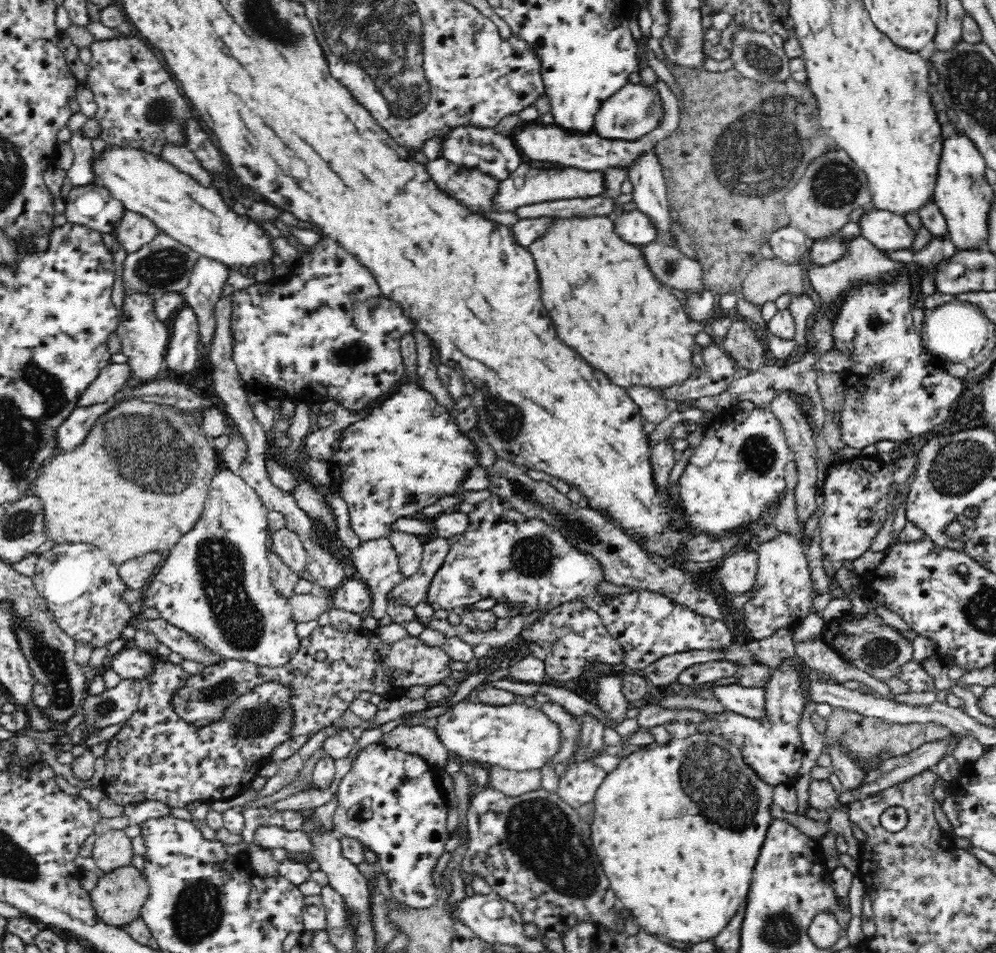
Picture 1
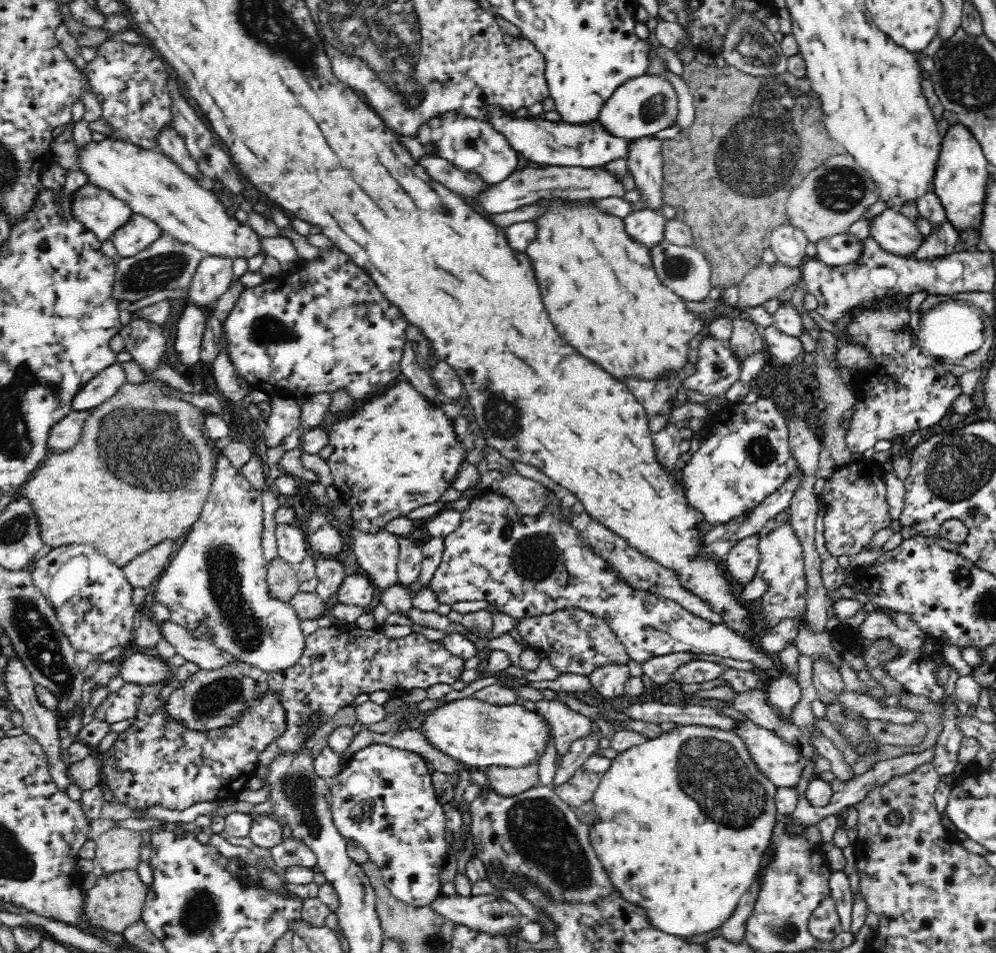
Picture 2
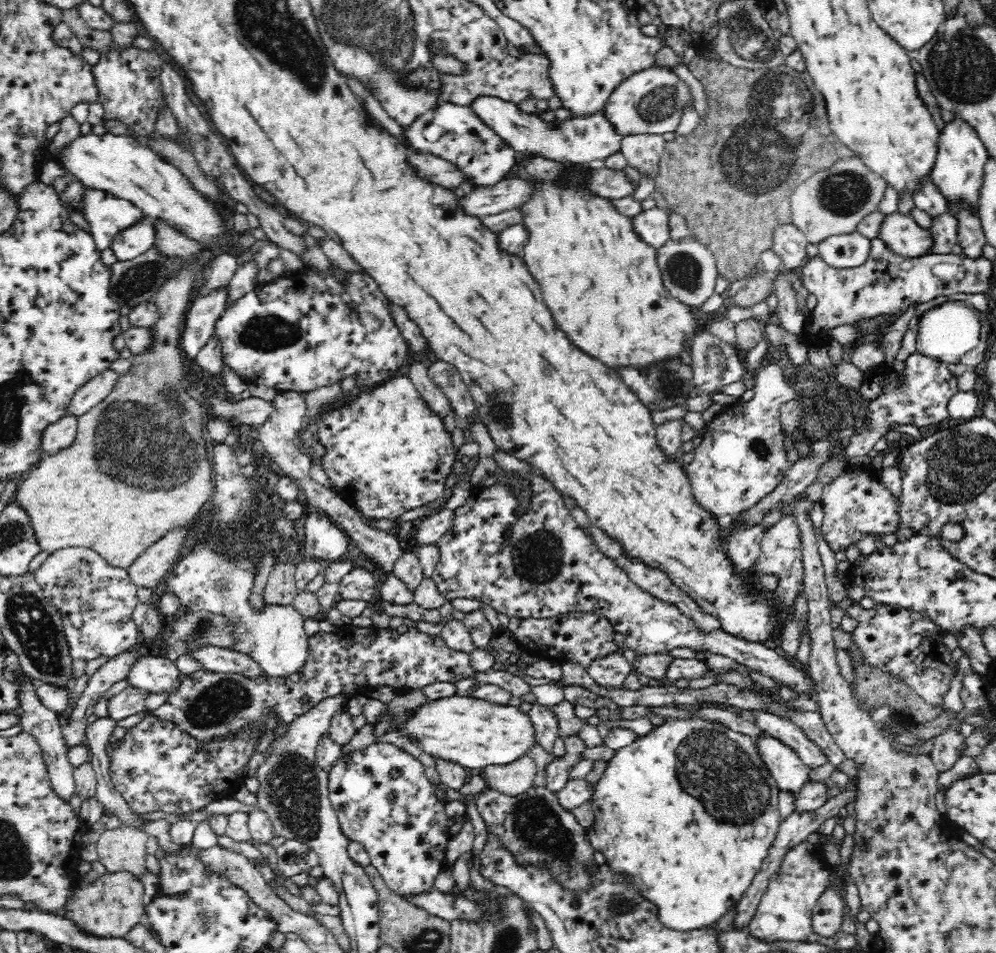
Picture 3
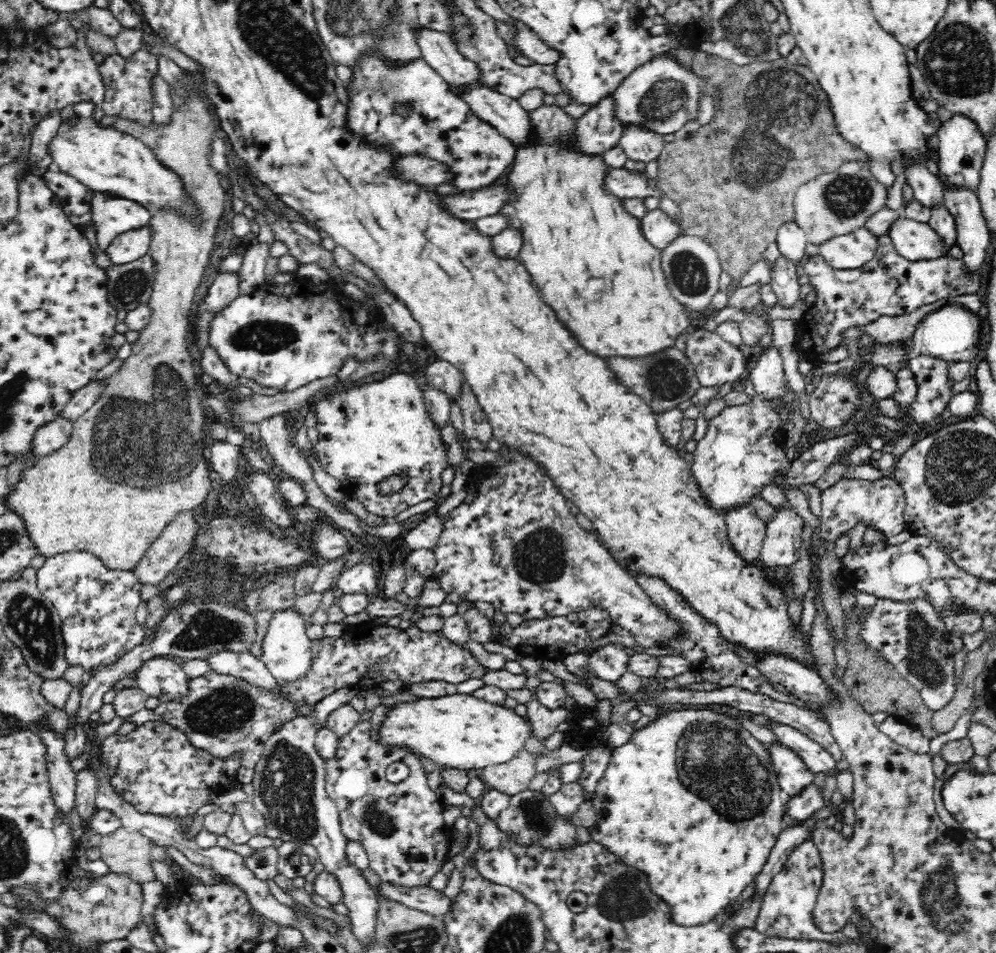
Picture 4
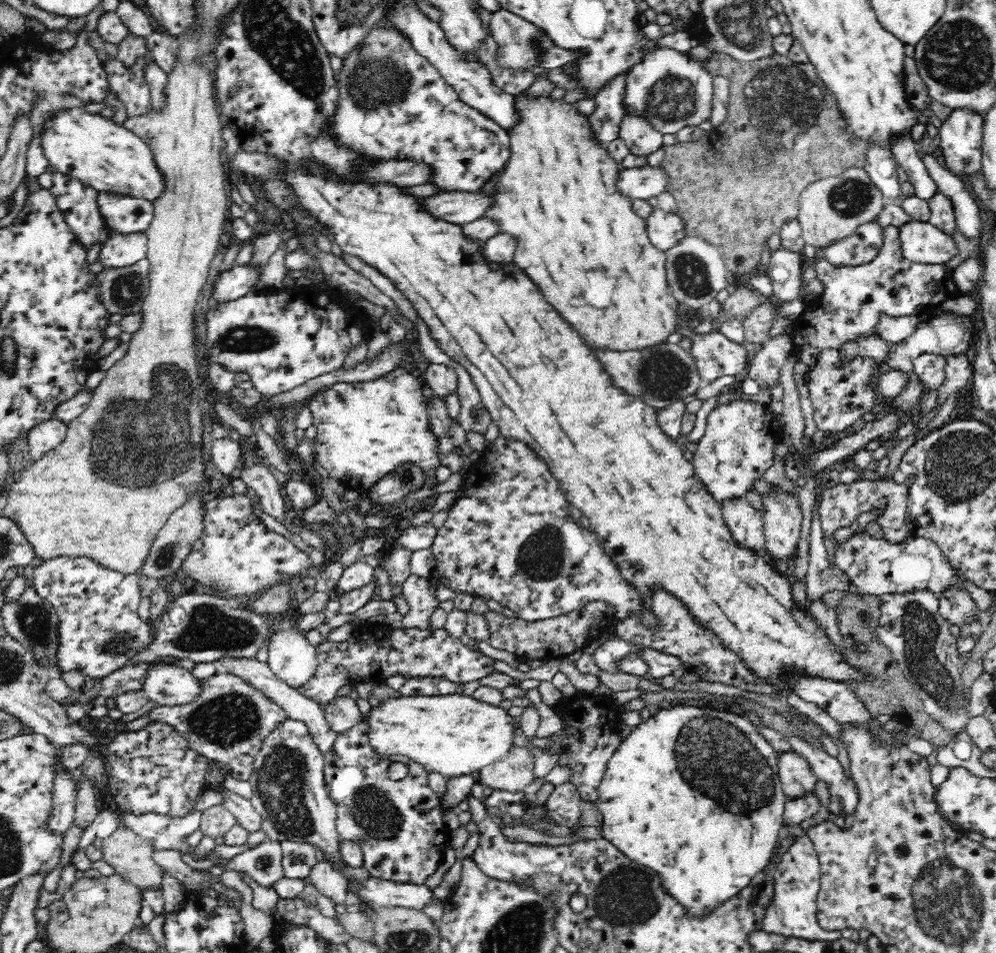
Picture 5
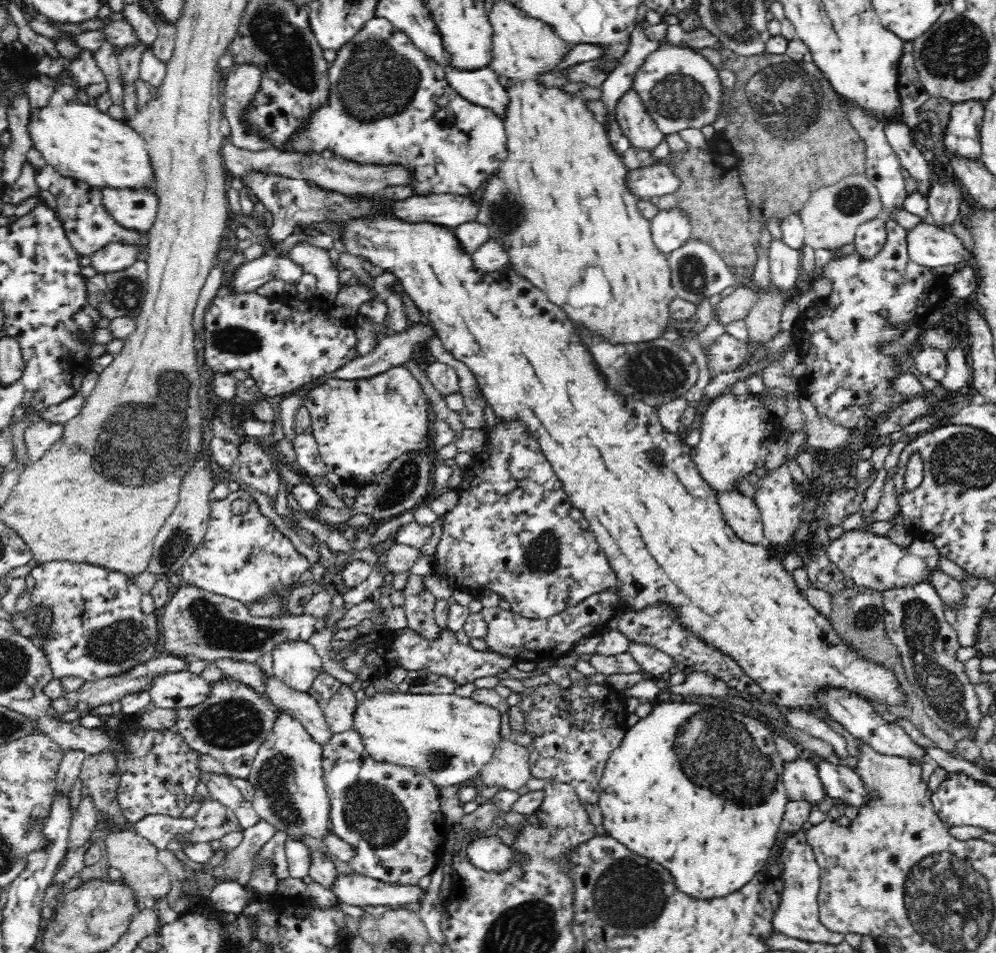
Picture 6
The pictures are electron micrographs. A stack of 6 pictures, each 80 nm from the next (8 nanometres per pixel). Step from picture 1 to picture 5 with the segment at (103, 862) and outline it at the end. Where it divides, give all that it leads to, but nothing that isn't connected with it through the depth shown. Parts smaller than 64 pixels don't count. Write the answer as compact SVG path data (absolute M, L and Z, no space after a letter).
M126 826L118 827L104 838L101 848L103 860L124 880L136 886L140 894L146 890L162 890L164 869L152 858L154 850Z

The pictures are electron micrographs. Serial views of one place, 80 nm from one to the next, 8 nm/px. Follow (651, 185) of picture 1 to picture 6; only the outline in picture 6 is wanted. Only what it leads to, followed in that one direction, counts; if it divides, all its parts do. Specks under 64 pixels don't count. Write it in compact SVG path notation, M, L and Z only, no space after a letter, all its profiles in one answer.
M634 87L625 90L616 101L614 113L614 120L618 121L632 146L654 150L663 140L664 134L646 110L640 93Z

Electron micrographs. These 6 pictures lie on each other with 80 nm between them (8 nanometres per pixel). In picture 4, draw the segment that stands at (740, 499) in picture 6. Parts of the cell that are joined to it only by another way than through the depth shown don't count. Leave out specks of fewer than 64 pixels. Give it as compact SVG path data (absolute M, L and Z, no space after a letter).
M746 504L722 510L722 513L734 549L740 551L744 559L760 557L765 539L765 523L756 514L756 509Z

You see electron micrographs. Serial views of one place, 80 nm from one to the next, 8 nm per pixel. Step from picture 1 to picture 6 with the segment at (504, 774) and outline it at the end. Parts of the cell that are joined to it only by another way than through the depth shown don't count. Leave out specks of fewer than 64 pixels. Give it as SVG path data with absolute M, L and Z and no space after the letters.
M502 737L495 754L481 769L477 783L482 787L499 786L516 791L531 778L529 750L515 739Z

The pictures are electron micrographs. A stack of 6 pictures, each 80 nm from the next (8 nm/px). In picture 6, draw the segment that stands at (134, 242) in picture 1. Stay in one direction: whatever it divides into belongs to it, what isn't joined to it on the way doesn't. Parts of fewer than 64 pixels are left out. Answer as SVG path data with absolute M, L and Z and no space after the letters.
M110 242L106 248L102 248L91 255L90 266L98 274L107 274L124 270L136 261L137 248L135 246L124 246L117 242Z

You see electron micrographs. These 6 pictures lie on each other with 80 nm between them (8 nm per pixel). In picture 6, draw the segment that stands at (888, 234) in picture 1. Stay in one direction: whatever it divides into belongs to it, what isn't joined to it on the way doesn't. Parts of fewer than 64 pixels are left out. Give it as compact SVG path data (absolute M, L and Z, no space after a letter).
M918 224L904 233L907 252L918 264L928 268L954 266L972 258L962 240L948 228L937 225Z

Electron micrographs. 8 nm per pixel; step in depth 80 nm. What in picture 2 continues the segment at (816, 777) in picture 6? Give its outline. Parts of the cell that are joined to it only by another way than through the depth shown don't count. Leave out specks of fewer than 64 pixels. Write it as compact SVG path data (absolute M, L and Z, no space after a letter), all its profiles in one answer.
M749 719L734 732L744 737L758 767L774 785L778 788L798 788L802 772L806 770L806 762L796 748L776 736L775 732L764 730Z

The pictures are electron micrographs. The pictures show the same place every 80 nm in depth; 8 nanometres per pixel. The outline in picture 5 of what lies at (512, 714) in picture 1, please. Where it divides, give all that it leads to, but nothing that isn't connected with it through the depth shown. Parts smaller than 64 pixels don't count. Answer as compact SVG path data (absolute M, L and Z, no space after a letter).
M460 693L438 696L398 696L386 698L378 706L372 706L368 714L361 715L361 724L366 726L369 745L378 757L405 759L414 762L425 773L440 774L444 780L476 776L488 764L504 758L509 748L514 745L516 733L515 718L508 715L507 710L465 696Z

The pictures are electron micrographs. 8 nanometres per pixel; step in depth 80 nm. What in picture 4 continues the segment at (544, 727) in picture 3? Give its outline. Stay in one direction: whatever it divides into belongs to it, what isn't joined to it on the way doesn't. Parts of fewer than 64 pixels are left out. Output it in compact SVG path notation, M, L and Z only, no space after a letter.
M530 700L524 706L527 707L525 717L530 723L533 735L542 741L554 734L559 724L568 720L569 712L563 707L550 710L538 700Z

